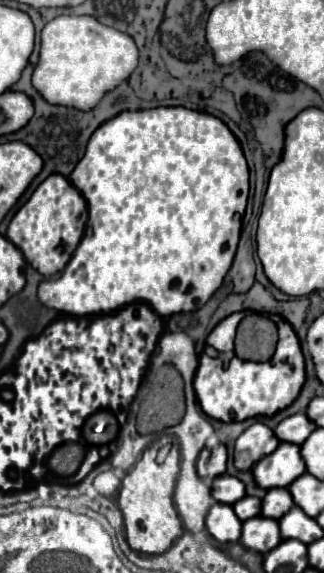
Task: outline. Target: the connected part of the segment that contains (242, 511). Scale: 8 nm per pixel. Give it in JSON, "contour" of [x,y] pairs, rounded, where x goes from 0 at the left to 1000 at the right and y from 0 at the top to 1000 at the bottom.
{"contour":[[[759,864],[753,871],[741,871],[741,878],[722,878],[716,885],[722,885],[728,899],[735,899],[747,909],[802,899],[802,871],[796,871],[796,867],[765,867],[765,864]]]}

